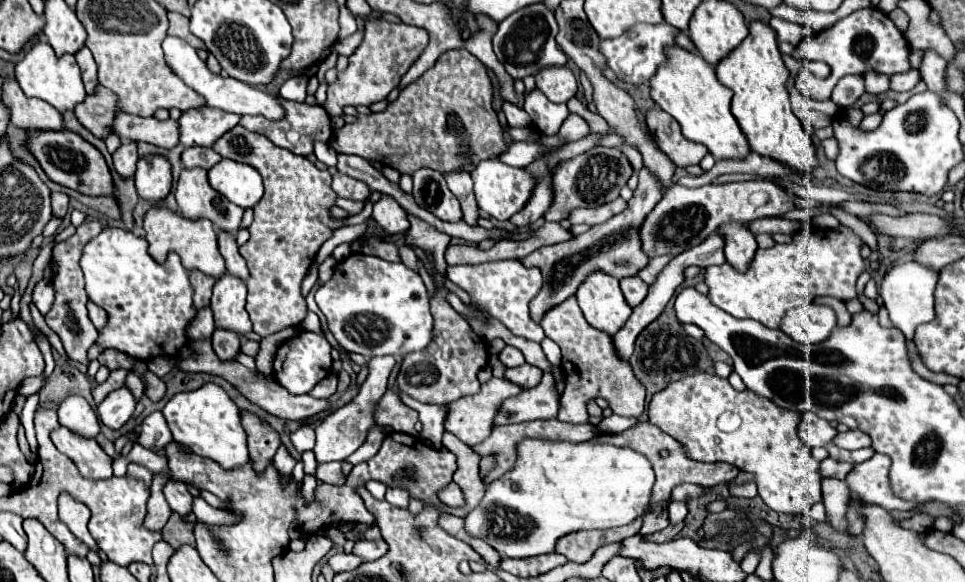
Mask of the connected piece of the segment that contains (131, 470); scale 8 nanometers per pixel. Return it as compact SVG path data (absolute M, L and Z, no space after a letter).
M128 464L128 474L130 476L134 476L134 478L138 478L138 480L144 480L148 486L150 486L150 482L152 482L152 472L148 470L148 468L144 468L144 466L140 466L140 464Z

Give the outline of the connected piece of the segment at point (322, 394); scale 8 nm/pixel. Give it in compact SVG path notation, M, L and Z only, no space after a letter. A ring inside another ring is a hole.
M330 372L324 380L321 380L311 391L310 395L317 399L329 399L336 392L336 374Z

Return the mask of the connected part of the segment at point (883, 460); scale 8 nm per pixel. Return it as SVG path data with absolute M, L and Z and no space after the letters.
M874 454L870 460L856 464L854 470L846 476L846 484L852 494L858 494L864 502L880 504L884 510L918 510L920 502L904 502L890 490L890 458L886 454Z

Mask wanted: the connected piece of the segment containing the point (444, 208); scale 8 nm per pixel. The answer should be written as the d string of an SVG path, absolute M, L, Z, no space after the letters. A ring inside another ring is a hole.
M418 170L414 174L414 200L420 208L432 212L444 222L458 222L462 210L454 194L448 190L446 180L436 170Z

